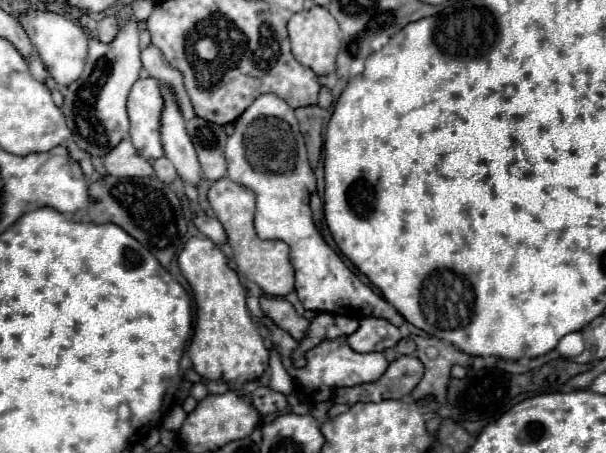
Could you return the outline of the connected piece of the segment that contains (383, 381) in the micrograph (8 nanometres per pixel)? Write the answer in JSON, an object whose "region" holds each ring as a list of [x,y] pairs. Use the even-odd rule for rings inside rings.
{"region":[[[399,356],[389,364],[385,374],[369,384],[359,384],[353,388],[337,388],[337,402],[381,402],[385,398],[405,398],[423,378],[423,362],[417,356]]]}

